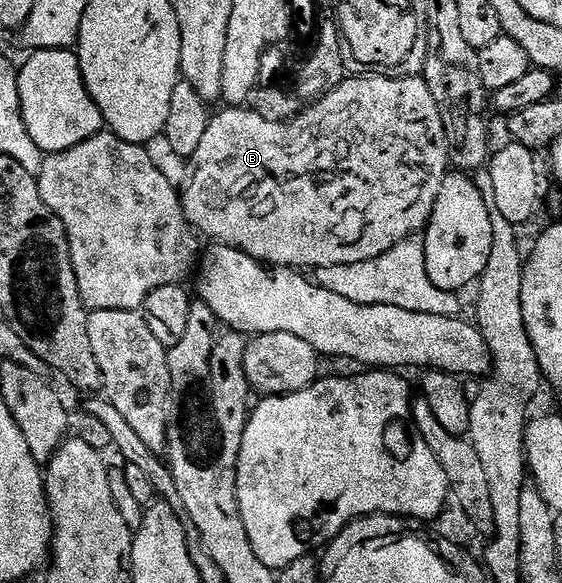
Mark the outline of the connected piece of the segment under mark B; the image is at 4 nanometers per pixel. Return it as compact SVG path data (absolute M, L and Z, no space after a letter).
M382 75L346 77L334 91L322 95L312 105L306 106L301 114L288 121L264 120L259 113L241 105L233 105L225 110L229 111L221 111L210 118L203 141L200 142L194 155L187 159L185 182L179 187L183 213L187 221L193 226L194 231L204 238L206 235L207 238L213 239L209 241L214 244L239 249L270 268L336 269L339 265L355 265L359 261L371 261L387 253L387 249L395 249L399 241L424 232L428 227L429 218L435 209L435 197L439 197L439 189L446 175L450 174L451 164L443 117L439 117L439 105L435 105L435 97L431 97L431 89L427 89L424 78L415 75L402 79L388 79Z

